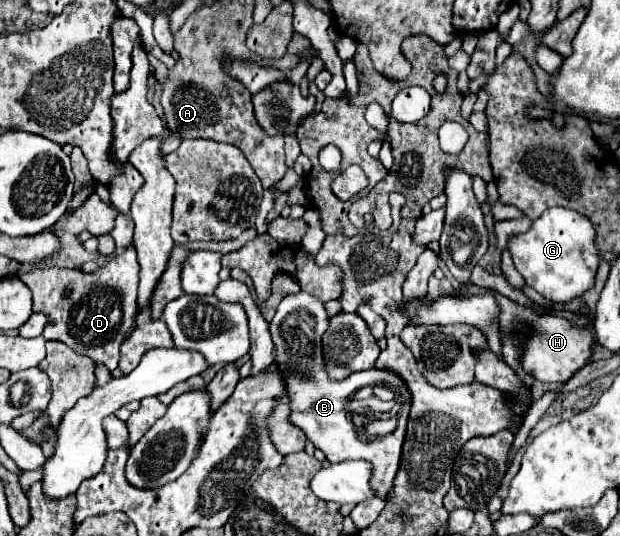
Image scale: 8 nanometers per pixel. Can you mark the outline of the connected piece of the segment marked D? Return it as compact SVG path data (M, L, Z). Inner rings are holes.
M130 246L120 256L108 260L94 274L84 274L70 268L42 268L22 274L20 280L32 292L34 312L44 312L48 316L48 324L42 334L46 340L60 340L74 352L86 354L94 362L114 370L118 366L118 348L134 322L138 272L140 266L136 260L136 250ZM64 286L70 286L72 292L62 300Z

